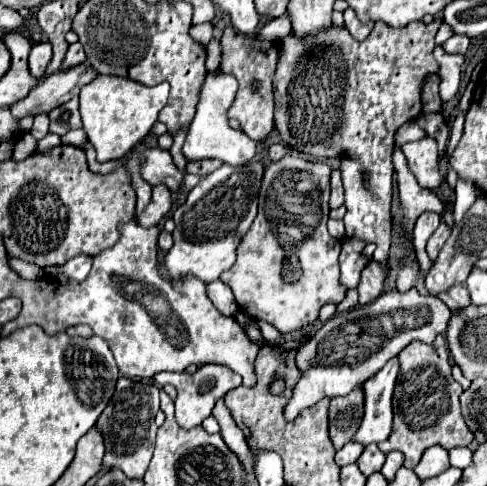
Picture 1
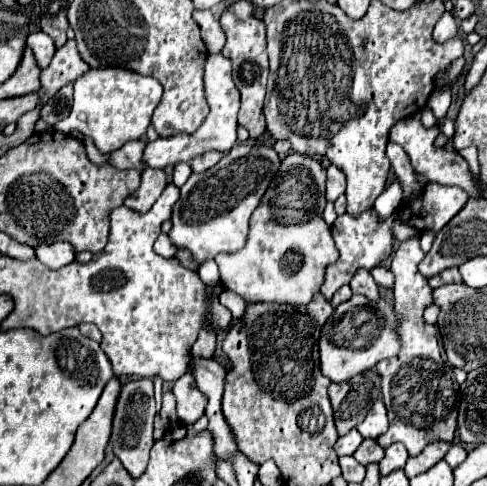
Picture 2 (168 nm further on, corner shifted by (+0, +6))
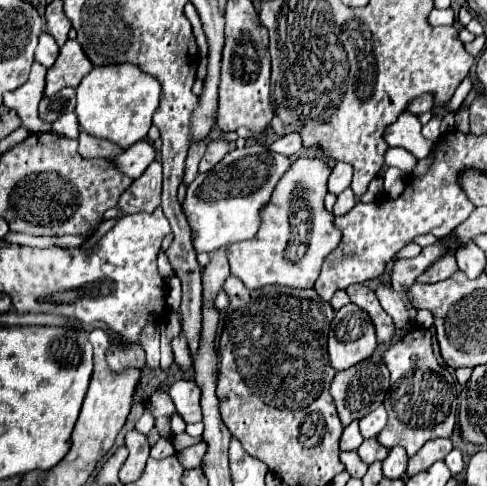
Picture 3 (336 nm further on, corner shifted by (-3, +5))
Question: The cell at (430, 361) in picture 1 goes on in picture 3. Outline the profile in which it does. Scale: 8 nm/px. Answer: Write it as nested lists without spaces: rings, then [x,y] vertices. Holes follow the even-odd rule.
[[[415,327],[405,333],[405,337],[393,341],[385,349],[385,365],[391,373],[391,387],[387,399],[383,401],[389,423],[377,435],[377,441],[387,449],[401,445],[409,457],[413,457],[425,441],[437,437],[451,437],[455,419],[457,419],[457,393],[455,393],[455,375],[453,371],[441,367],[433,355],[431,333],[423,327]],[[411,355],[417,355],[419,361],[413,363]]]

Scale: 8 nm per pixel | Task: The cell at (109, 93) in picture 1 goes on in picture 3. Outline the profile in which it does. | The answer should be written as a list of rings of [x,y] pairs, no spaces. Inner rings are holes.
[[[131,63],[93,67],[76,88],[77,104],[75,113],[79,125],[93,137],[109,139],[121,149],[129,149],[133,143],[147,137],[151,127],[151,115],[159,105],[161,83],[143,75]]]

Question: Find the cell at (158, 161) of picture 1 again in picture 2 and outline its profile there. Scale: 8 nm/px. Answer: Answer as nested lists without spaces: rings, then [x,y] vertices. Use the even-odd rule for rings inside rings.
[[[136,140],[136,142],[128,142],[126,146],[122,146],[120,150],[116,150],[110,158],[110,164],[114,164],[120,170],[128,170],[128,168],[136,168],[138,172],[142,172],[144,166],[144,148],[146,142]]]

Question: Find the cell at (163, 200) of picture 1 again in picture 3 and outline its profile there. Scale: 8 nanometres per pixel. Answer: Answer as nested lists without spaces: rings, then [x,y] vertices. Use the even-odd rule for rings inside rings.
[[[153,161],[145,173],[135,179],[119,199],[119,209],[127,213],[149,213],[159,207],[161,191],[161,163]]]

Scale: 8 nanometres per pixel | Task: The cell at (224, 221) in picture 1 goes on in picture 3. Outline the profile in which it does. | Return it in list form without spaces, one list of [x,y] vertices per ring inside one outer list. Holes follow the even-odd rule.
[[[251,143],[241,149],[229,151],[211,171],[199,173],[195,177],[195,181],[187,187],[187,199],[183,203],[185,217],[191,225],[191,229],[197,233],[195,249],[211,253],[219,247],[225,247],[225,245],[231,245],[237,241],[245,241],[245,239],[253,239],[261,225],[261,209],[269,203],[277,181],[283,177],[283,173],[289,169],[289,165],[291,165],[291,159],[287,155],[279,155],[261,143]]]

